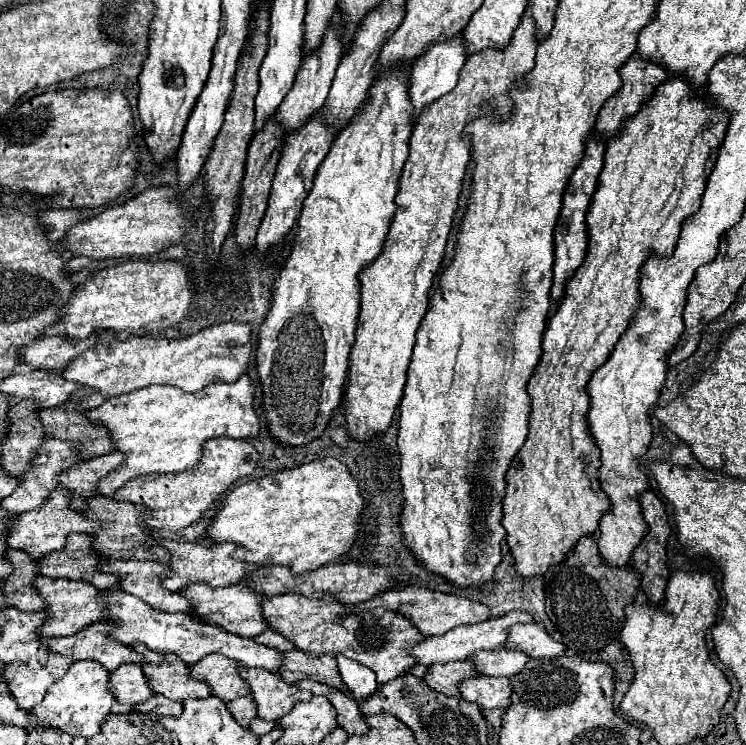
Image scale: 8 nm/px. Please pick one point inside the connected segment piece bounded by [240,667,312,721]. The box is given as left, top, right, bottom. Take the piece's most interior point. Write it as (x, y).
(274, 698)

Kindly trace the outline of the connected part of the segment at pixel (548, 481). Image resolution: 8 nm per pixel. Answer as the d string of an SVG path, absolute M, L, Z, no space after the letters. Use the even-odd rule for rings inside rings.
M672 75L666 79L666 83L660 85L660 89L656 89L656 93L652 95L652 99L646 103L646 107L640 109L638 115L634 115L632 119L626 119L624 121L624 129L618 137L610 139L606 143L606 159L604 159L604 167L602 167L602 173L598 177L598 189L592 197L592 203L590 203L590 209L588 209L588 215L586 215L586 223L588 223L588 253L586 253L586 259L584 263L576 269L574 277L568 281L566 285L566 293L558 305L558 311L554 313L554 317L548 321L546 325L546 331L544 331L544 339L542 339L542 359L538 361L536 369L534 369L534 375L532 379L528 381L528 395L530 395L530 405L532 405L532 411L530 411L530 417L528 417L528 439L524 443L524 447L520 449L520 453L516 455L516 463L520 463L520 467L512 467L506 475L506 481L508 481L508 487L506 487L506 497L504 497L504 519L502 519L502 525L506 529L506 543L510 547L510 555L514 557L514 567L516 571L522 575L522 577L542 577L550 565L556 565L560 563L568 553L570 549L576 545L576 541L584 535L592 535L598 531L598 523L600 523L600 517L610 511L610 499L606 497L606 493L600 489L600 481L596 477L596 471L600 467L600 449L598 449L593 437L590 437L588 433L588 423L586 423L586 413L588 413L588 407L590 407L590 397L586 393L586 383L588 379L592 377L592 373L608 359L608 355L612 353L612 347L616 347L616 339L620 339L620 335L624 333L624 329L628 327L630 323L630 317L634 313L634 309L638 307L640 299L638 299L638 285L640 285L640 267L646 263L648 259L648 253L654 251L656 255L672 255L674 251L674 245L678 241L678 233L680 233L680 227L682 227L682 221L688 217L688 215L694 215L698 209L700 209L700 199L702 199L702 193L704 193L704 187L706 187L706 179L708 175L712 173L712 167L716 163L716 149L720 147L720 143L724 141L724 129L728 127L728 115L724 115L722 109L716 109L712 107L706 97L698 95L696 99L692 99L692 87L686 85L686 81L682 81L678 75Z

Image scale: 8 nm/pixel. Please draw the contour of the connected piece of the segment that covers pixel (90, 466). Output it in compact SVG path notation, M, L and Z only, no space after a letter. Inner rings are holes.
M114 451L108 455L100 455L88 461L82 461L76 467L70 467L68 471L62 471L58 475L58 483L70 493L70 509L82 511L86 507L88 497L96 495L96 485L106 473L110 473L114 467L122 463L124 455Z

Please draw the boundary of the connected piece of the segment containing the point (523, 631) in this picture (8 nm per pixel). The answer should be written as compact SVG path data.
M538 623L512 625L512 629L508 629L508 639L504 647L514 651L524 651L532 659L564 655L564 645L554 641Z

